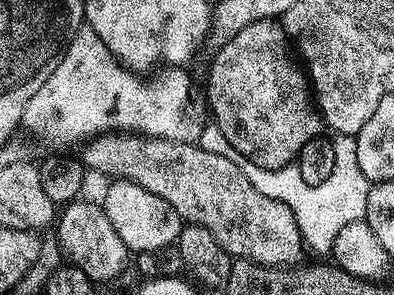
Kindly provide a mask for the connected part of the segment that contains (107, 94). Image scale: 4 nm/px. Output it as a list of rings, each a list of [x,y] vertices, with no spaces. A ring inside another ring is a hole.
[[[83,26],[67,42],[57,63],[46,73],[45,79],[36,87],[35,92],[23,107],[22,127],[44,136],[47,140],[56,140],[59,144],[82,145],[92,136],[102,132],[133,132],[140,136],[156,136],[182,144],[194,144],[203,132],[203,120],[199,116],[190,116],[191,80],[179,66],[167,66],[162,69],[163,76],[146,84],[142,75],[123,67],[95,32]]]

